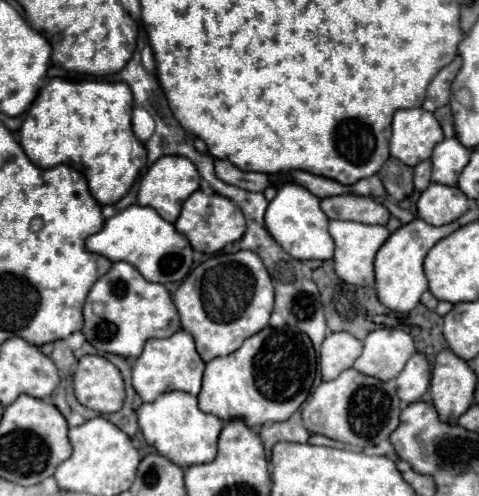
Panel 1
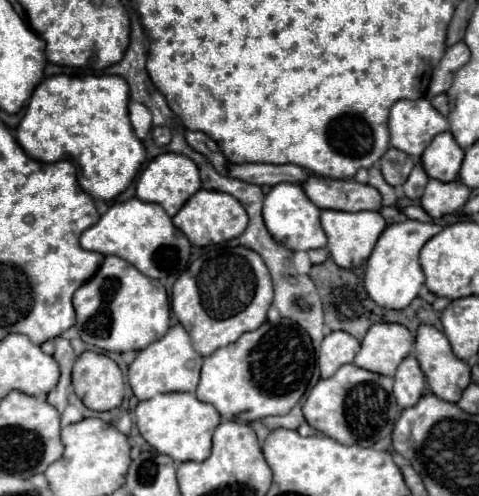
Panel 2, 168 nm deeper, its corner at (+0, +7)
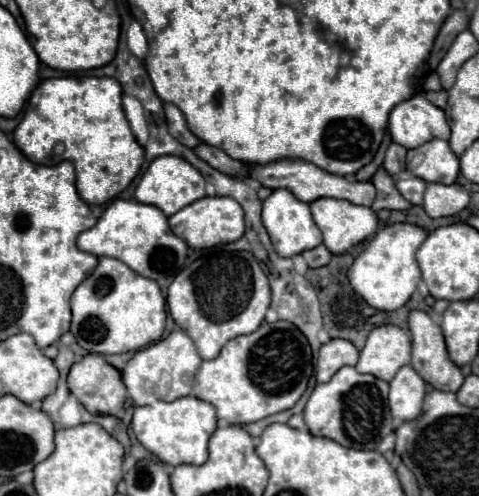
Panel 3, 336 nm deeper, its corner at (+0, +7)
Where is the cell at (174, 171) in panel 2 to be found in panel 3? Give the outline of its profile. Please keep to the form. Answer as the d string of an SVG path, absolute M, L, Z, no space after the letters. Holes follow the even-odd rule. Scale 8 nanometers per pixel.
M156 157L136 187L136 201L154 205L154 207L162 209L168 217L174 215L176 211L180 211L182 207L202 199L204 195L206 195L204 177L188 161L182 161L182 157Z

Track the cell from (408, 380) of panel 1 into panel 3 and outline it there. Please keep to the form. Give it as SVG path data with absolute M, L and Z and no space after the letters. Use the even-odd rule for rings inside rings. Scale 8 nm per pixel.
M404 365L390 381L388 405L396 421L412 421L422 413L422 399L426 395L426 383L410 367Z

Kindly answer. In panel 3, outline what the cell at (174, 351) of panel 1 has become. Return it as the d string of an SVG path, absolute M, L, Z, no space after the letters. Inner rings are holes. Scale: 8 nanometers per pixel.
M174 329L162 341L152 343L148 347L136 351L132 355L132 359L126 363L126 367L122 371L122 379L124 379L124 385L128 389L128 397L136 405L146 405L148 393L152 393L164 401L174 401L174 399L190 395L194 375L196 375L200 363L202 363L202 359L196 351L194 341L186 333L182 333L180 329Z

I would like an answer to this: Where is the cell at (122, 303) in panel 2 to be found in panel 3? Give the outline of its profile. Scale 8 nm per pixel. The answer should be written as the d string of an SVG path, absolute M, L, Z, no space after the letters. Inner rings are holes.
M100 257L96 269L78 285L70 299L72 335L88 353L114 355L138 351L164 333L166 301L156 281L134 273L128 265L112 257Z

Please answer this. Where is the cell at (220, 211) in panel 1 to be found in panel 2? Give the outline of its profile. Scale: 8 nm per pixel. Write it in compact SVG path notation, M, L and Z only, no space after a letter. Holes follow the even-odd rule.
M200 189L174 215L174 225L190 239L192 245L206 247L206 245L218 245L222 241L230 241L230 239L242 235L248 225L248 215L246 215L244 207L240 205L240 201L234 199L232 195L222 193L222 191Z

